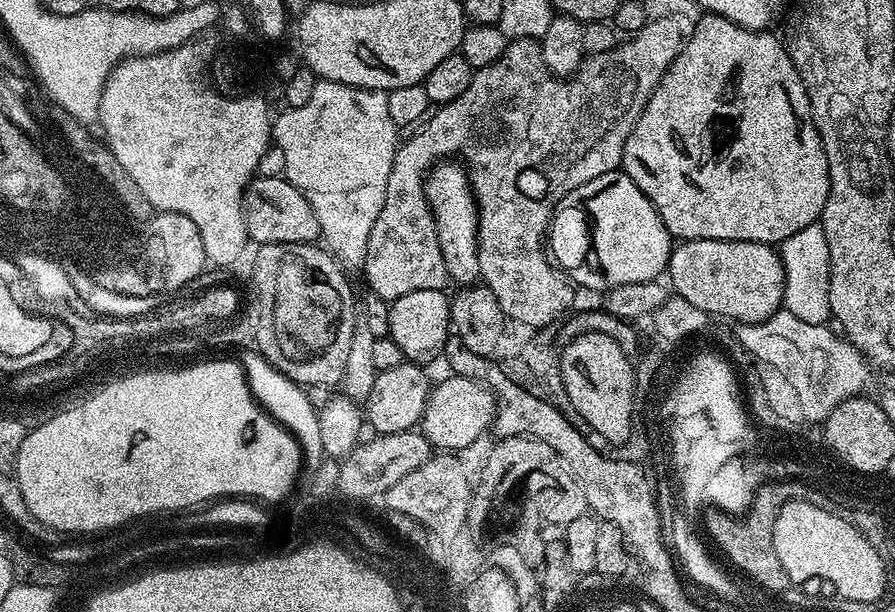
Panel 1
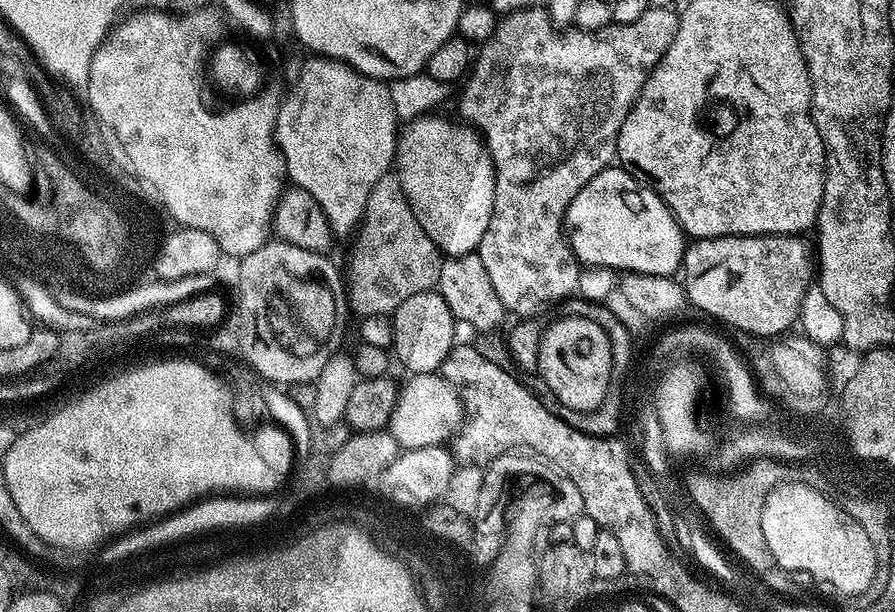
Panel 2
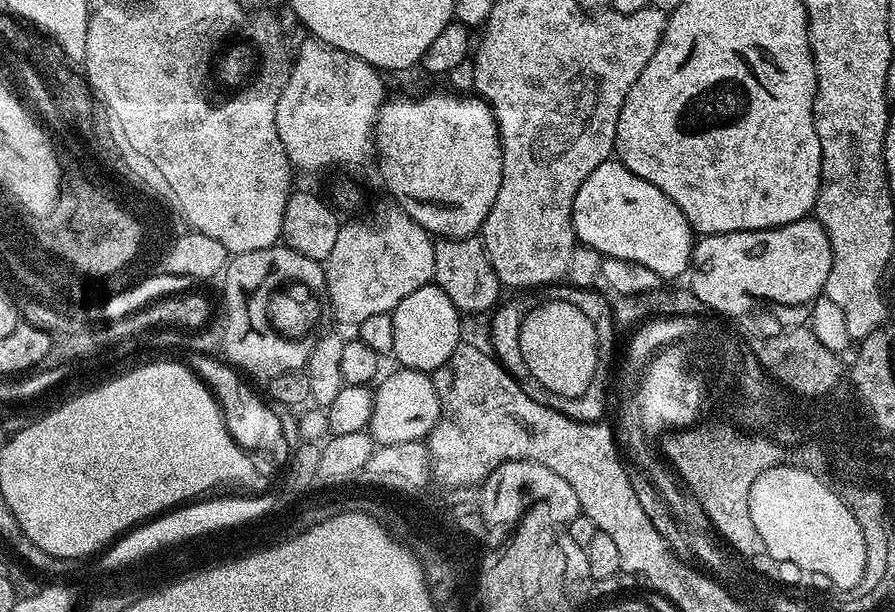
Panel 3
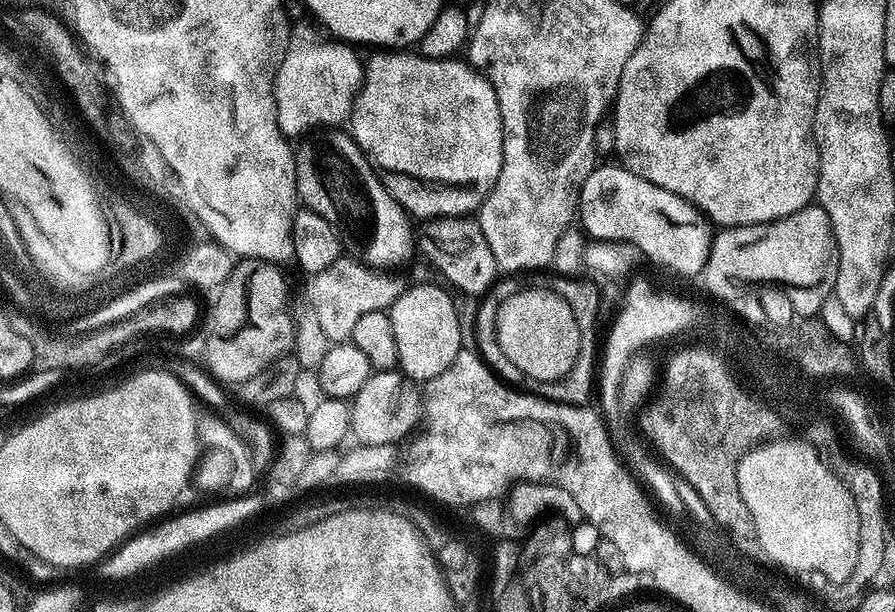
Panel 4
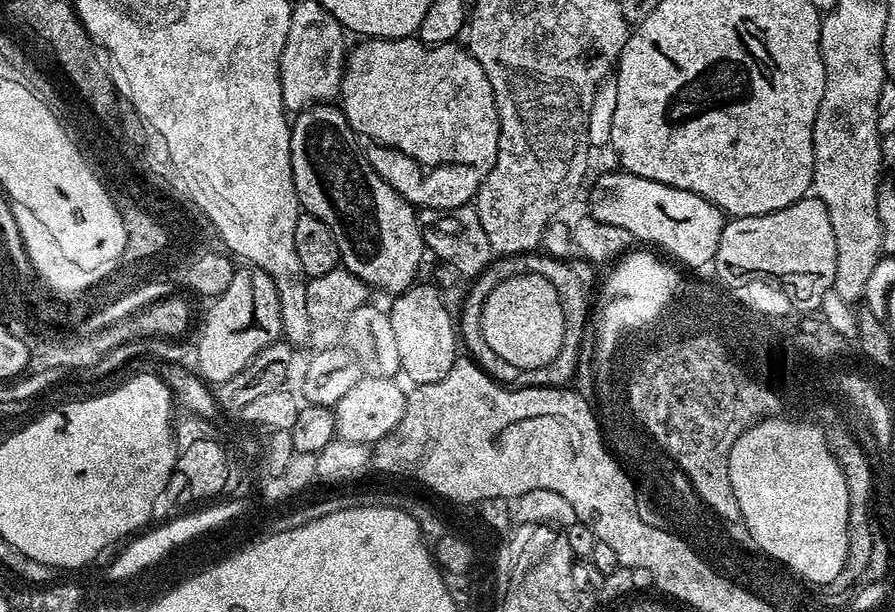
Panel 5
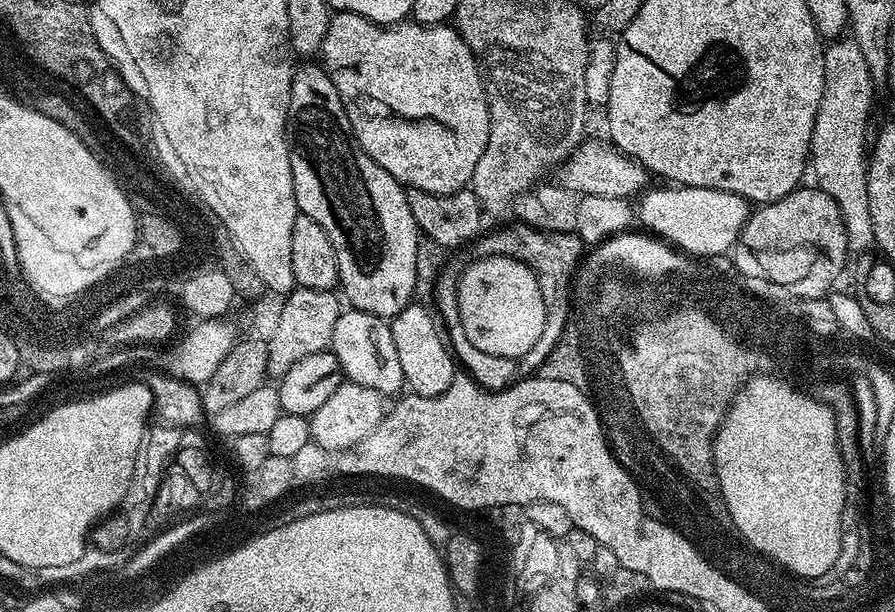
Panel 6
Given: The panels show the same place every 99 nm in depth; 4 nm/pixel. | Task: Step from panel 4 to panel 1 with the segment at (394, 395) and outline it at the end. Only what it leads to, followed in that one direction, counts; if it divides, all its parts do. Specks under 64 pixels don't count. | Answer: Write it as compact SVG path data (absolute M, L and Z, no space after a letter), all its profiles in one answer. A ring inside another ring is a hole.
M448 374L448 377L440 385L433 387L428 393L428 405L424 411L422 431L424 437L433 449L450 448L446 450L458 450L454 448L468 448L484 431L493 427L496 418L496 396L488 388L483 388L479 379L470 376L458 376Z

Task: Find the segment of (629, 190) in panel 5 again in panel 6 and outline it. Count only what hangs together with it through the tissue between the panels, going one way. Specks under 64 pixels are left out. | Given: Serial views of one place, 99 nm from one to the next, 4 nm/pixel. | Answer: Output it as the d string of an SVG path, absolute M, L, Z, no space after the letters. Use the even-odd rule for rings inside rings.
M660 187L664 188L656 188L653 192L645 191L638 200L638 220L641 225L645 224L643 227L649 233L696 258L733 251L732 243L735 245L739 241L740 234L748 223L749 201L738 194L713 188Z

